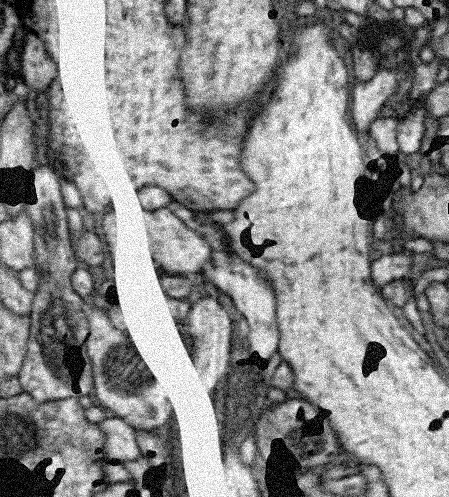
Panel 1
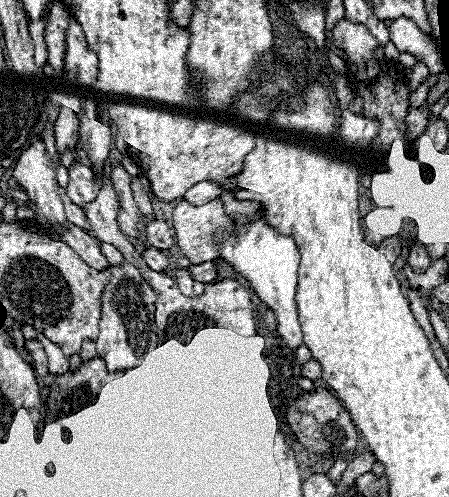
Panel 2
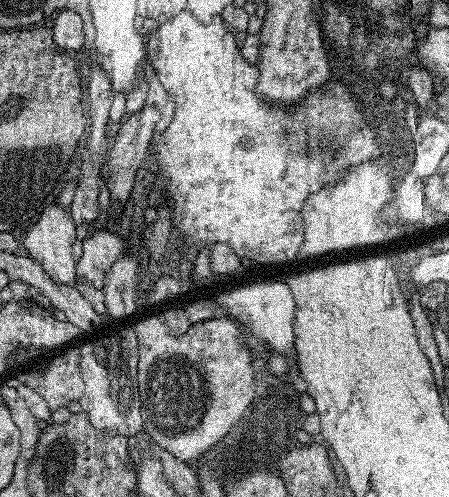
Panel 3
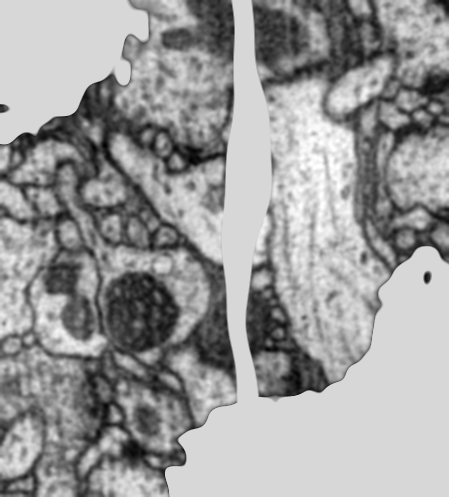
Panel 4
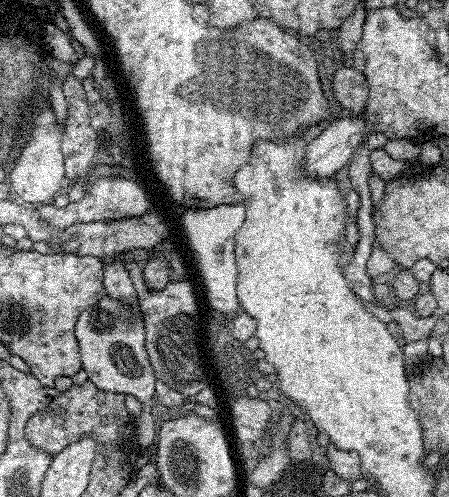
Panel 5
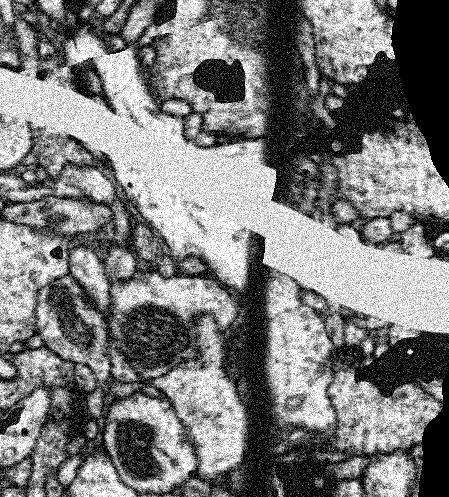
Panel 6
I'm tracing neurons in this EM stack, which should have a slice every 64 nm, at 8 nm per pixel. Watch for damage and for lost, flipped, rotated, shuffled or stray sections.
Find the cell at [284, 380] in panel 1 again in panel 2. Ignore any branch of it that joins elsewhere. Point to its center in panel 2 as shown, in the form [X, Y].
[313, 371]

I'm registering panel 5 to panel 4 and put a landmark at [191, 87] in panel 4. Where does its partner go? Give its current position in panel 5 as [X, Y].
[195, 137]

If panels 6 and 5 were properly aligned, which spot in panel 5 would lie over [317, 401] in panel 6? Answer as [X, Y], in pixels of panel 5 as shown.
[394, 414]

